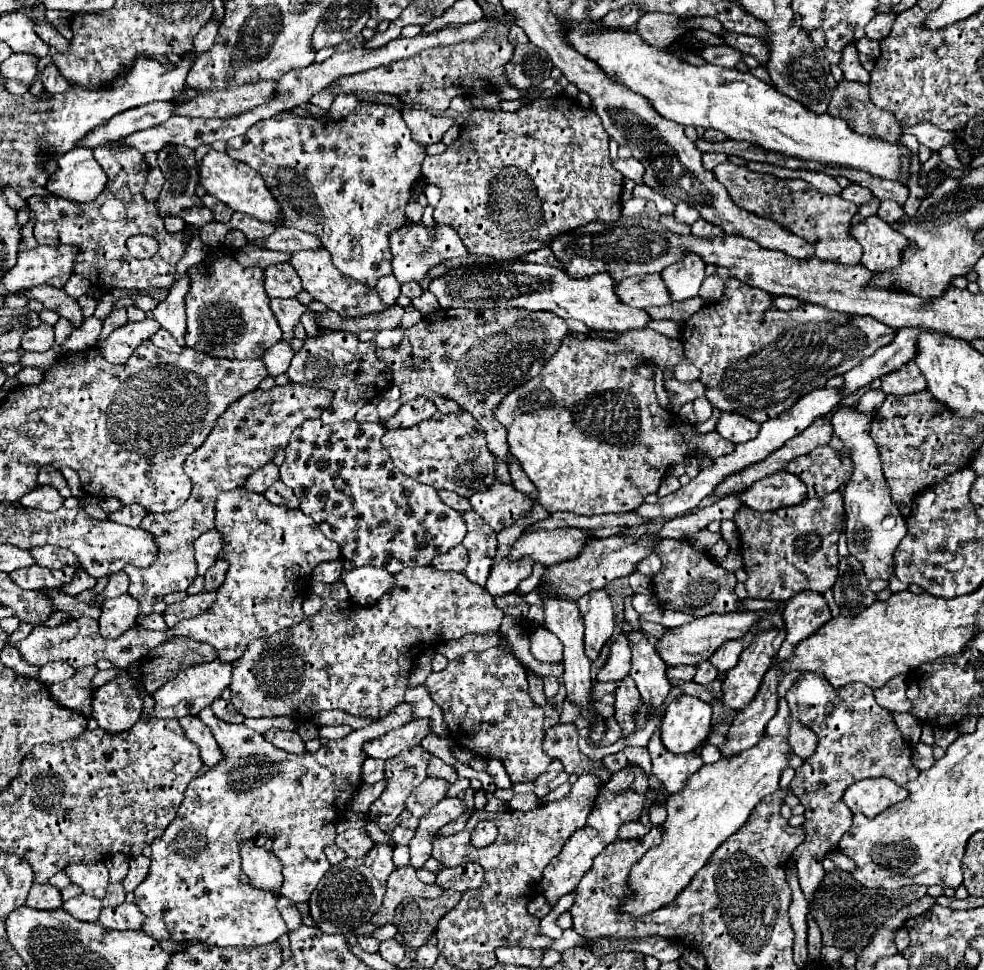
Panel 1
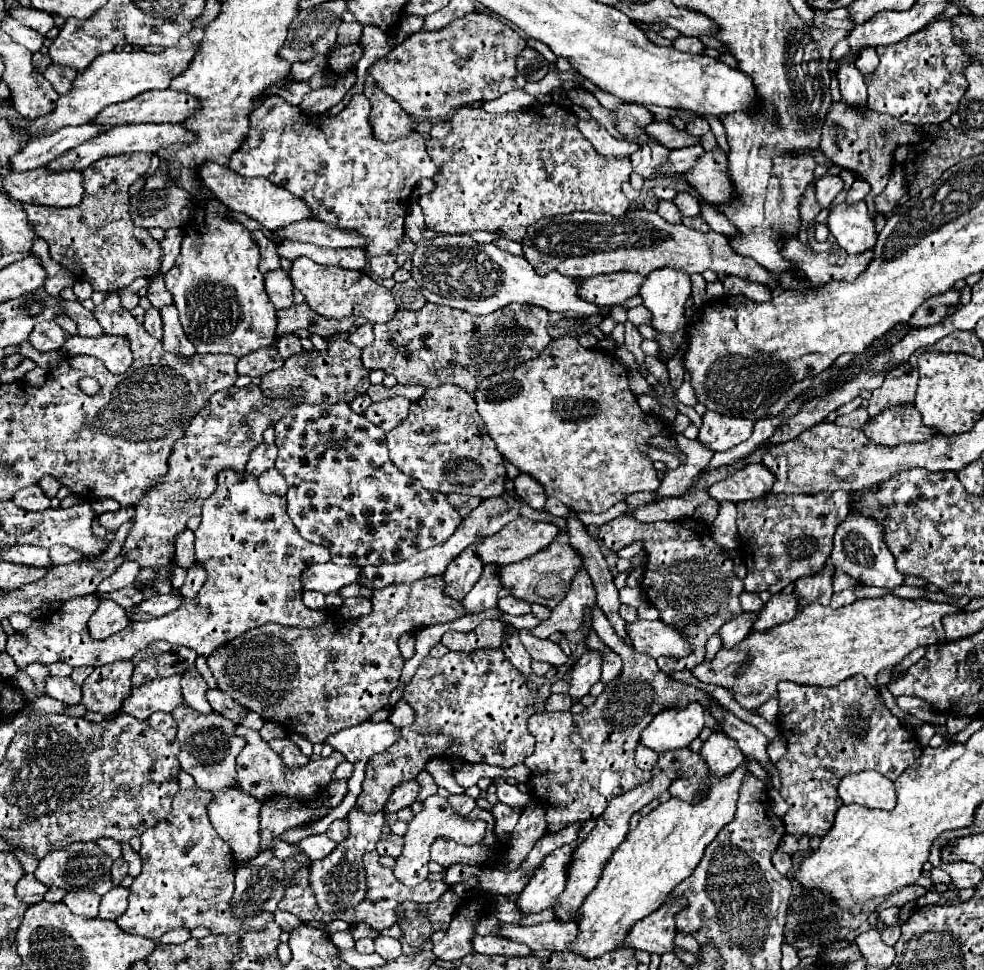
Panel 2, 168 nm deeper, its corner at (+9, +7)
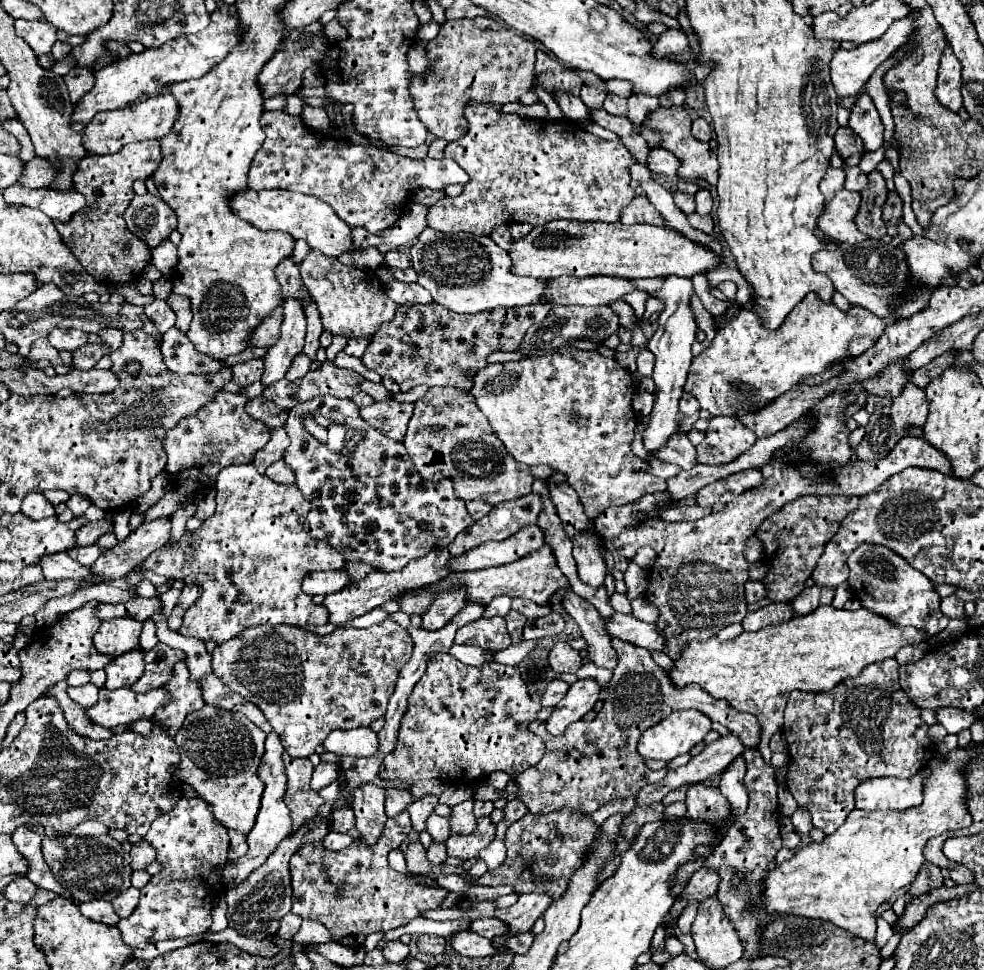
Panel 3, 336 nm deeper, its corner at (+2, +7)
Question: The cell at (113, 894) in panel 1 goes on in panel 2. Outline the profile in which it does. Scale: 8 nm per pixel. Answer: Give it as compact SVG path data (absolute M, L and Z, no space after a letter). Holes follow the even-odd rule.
M121 857L121 859L113 861L113 867L111 867L111 881L113 881L113 885L119 885L125 875L127 875L127 863Z

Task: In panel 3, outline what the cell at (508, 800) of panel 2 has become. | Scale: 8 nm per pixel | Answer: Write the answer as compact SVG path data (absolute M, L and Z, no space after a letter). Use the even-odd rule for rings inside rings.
M514 799L514 801L508 801L508 805L504 807L504 813L506 813L506 819L502 821L502 825L506 827L506 825L512 825L514 821L518 821L520 817L524 817L528 811L520 805L518 799Z

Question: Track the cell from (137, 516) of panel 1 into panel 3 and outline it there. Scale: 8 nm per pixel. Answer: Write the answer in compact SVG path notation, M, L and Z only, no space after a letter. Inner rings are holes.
M100 519L96 523L86 523L82 525L78 531L76 531L76 547L84 547L84 545L92 545L96 543L96 539L106 533L106 531L112 531L112 523L106 521L106 519Z

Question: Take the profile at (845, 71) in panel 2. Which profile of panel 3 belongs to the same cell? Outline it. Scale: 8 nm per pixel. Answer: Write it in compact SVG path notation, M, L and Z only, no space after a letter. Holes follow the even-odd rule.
M860 93L858 103L854 105L854 111L850 115L850 129L862 139L864 151L876 151L882 147L882 121L880 115L872 103L872 99L868 97L868 93Z

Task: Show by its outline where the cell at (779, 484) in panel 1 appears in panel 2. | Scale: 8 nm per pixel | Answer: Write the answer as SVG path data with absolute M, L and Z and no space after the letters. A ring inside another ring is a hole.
M749 463L743 469L737 469L725 481L711 485L709 495L715 501L751 501L767 495L773 489L775 475L763 463Z

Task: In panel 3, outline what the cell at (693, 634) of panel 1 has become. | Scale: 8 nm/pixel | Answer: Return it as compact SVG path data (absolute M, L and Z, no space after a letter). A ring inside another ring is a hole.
M614 613L612 617L604 617L604 629L610 637L622 639L626 643L644 647L648 651L664 651L664 639L658 635L652 623L638 621L632 615Z

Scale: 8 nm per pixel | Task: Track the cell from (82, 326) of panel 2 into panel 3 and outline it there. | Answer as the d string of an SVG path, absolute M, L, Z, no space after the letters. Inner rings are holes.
M108 327L108 329L102 329L98 335L100 335L100 339L110 347L110 351L120 349L120 345L122 345L122 331Z

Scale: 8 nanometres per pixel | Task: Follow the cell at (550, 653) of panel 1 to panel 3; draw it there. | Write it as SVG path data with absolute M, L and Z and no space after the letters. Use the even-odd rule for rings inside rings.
M556 643L548 655L548 661L556 673L576 673L582 665L582 657L568 643Z

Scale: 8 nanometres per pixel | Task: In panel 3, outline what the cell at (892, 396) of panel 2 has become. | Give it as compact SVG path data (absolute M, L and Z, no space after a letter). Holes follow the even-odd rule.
M908 383L906 391L902 391L902 395L896 401L892 401L890 407L882 407L882 409L874 411L874 415L870 415L870 421L866 425L866 435L860 441L860 445L856 447L856 457L860 461L876 461L876 459L886 457L894 449L894 445L902 437L906 437L908 429L924 427L926 417L928 417L928 403L926 403L924 391L918 389L916 385Z

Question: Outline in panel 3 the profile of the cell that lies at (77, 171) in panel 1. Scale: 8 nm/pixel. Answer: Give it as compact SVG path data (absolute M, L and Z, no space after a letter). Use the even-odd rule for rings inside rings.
M8 187L4 191L4 199L8 205L26 205L40 209L50 219L58 219L62 223L70 221L70 217L80 211L86 199L78 191L52 191L44 189L26 189L26 187Z

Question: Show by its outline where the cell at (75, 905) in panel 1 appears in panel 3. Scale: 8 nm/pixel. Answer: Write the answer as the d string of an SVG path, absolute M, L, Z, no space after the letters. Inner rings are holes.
M92 899L88 903L80 903L80 911L84 917L88 917L92 921L106 923L106 925L116 925L120 921L120 917L114 913L112 905L102 899Z

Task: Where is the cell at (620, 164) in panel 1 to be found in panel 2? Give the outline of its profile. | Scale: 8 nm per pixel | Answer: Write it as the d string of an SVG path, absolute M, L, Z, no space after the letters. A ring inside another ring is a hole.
M579 119L577 127L591 141L595 151L599 155L603 155L603 157L629 157L631 153L635 153L639 149L637 143L621 141L621 139L611 137L607 133L607 129L603 129L597 121L583 121L583 119Z

